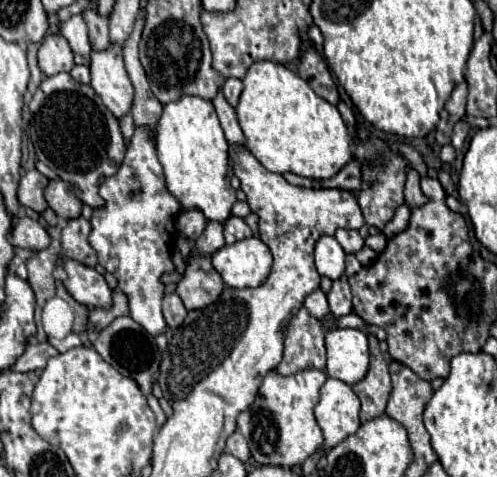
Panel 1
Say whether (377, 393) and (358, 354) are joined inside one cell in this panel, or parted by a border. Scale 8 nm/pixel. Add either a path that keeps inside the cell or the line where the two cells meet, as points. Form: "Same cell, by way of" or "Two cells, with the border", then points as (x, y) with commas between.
Two cells, with the border (352, 387), (354, 384), (356, 384), (356, 382), (360, 382), (360, 380), (364, 378), (364, 376), (368, 373), (369, 370), (369, 335)

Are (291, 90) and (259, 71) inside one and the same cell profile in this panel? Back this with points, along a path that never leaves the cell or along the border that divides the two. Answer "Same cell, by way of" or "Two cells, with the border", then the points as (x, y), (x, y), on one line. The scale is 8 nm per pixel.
Same cell, by way of (289, 89)

